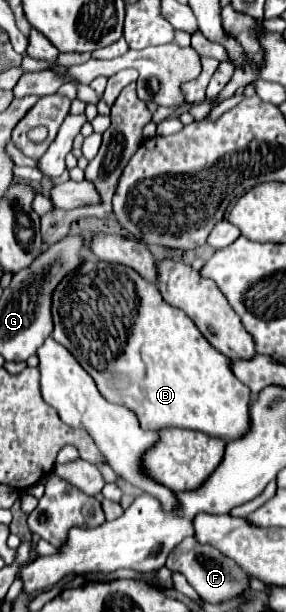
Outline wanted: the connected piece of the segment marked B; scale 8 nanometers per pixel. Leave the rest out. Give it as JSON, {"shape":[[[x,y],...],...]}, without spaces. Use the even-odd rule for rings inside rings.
{"shape":[[[83,261],[83,265],[67,275],[53,293],[53,323],[53,337],[57,337],[93,377],[99,393],[107,401],[131,409],[143,429],[155,433],[171,427],[195,429],[225,441],[239,439],[249,431],[251,391],[233,375],[231,359],[211,347],[195,323],[181,309],[167,305],[159,289],[139,277],[131,267],[105,261]]]}

